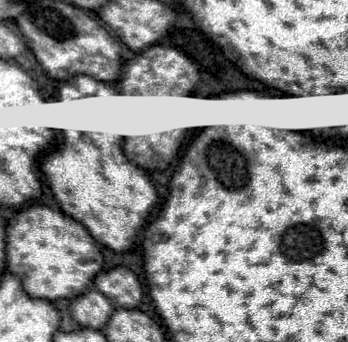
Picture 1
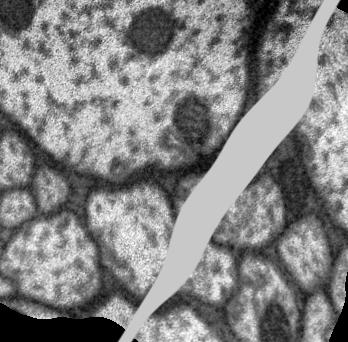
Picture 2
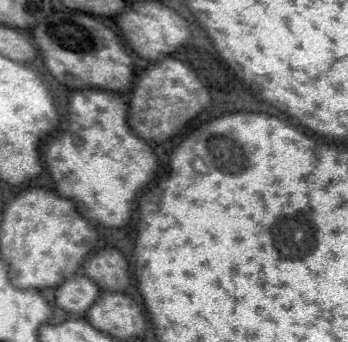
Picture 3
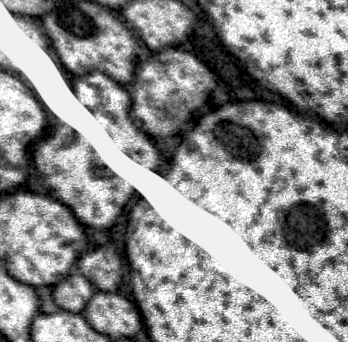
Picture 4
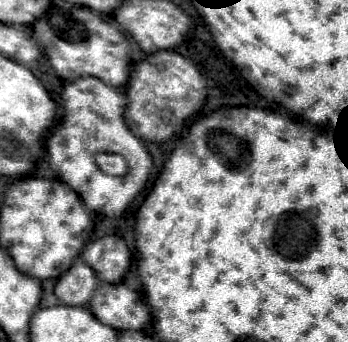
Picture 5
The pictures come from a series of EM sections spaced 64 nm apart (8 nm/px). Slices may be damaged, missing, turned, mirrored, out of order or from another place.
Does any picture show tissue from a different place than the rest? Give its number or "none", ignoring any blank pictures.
none

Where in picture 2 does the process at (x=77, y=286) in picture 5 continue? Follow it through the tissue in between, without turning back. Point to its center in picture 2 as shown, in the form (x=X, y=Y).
(x=14, y=208)

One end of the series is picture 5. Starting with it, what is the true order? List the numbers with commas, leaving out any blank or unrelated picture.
5, 4, 1, 2, 3

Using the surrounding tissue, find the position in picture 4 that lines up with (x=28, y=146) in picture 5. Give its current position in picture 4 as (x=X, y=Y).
(x=16, y=157)

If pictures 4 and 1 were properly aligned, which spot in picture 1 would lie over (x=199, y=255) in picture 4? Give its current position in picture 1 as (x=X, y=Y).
(x=219, y=261)

